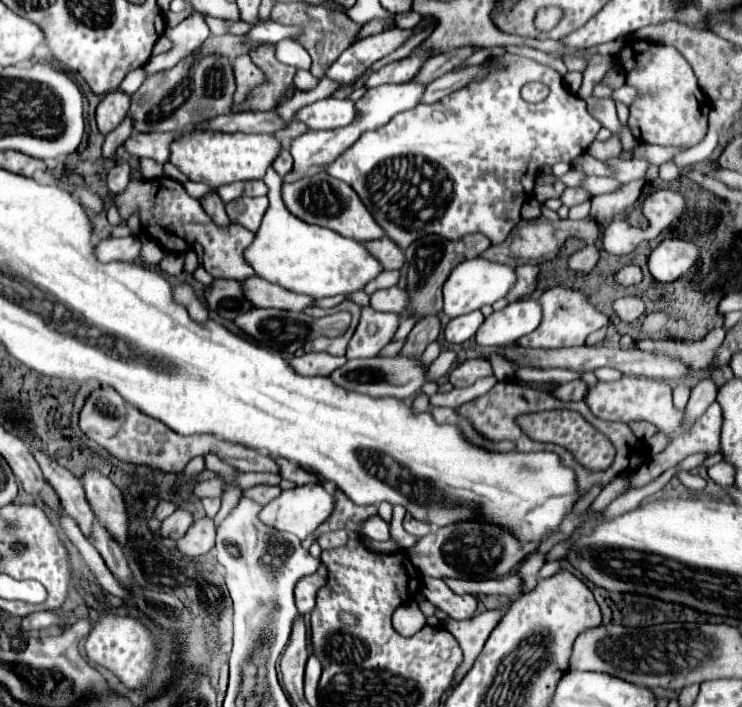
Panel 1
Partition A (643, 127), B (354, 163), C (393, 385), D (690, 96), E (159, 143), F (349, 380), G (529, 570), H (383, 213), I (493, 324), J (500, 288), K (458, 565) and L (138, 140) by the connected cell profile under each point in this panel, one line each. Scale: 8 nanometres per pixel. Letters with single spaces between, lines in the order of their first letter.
A D
B H
C F
E L
G
I
J
K

